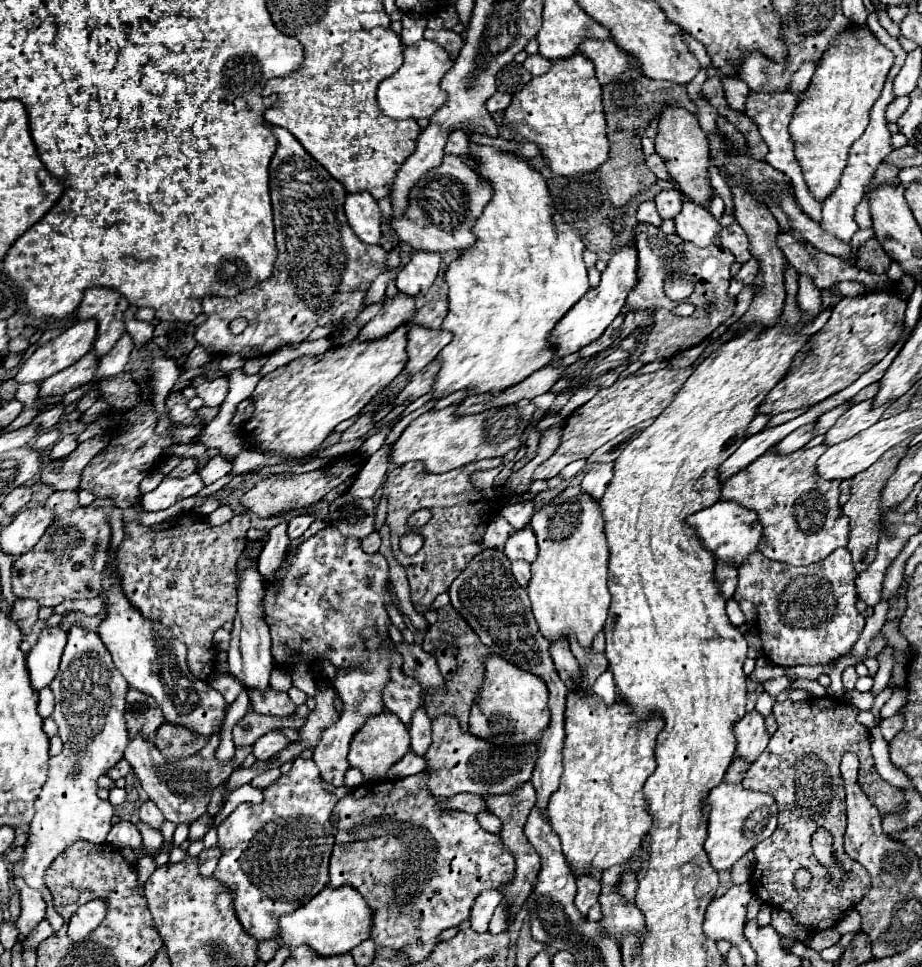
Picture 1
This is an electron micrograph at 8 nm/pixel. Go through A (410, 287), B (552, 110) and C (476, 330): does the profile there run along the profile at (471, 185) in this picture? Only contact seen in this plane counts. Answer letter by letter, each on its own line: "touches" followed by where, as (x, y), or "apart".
A: touches (427, 251)
B: apart
C: touches (482, 210)

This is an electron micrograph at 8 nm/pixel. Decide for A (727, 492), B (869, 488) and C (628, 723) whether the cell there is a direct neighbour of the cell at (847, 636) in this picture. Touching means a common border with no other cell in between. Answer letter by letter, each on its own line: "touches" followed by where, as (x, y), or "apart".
A: touches (799, 565)
B: touches (851, 560)
C: apart

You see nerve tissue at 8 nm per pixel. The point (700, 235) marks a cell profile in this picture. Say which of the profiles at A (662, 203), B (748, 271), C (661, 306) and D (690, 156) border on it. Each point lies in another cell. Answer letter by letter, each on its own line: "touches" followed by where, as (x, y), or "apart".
A: touches (680, 209)
B: apart
C: touches (692, 242)
D: touches (695, 202)

